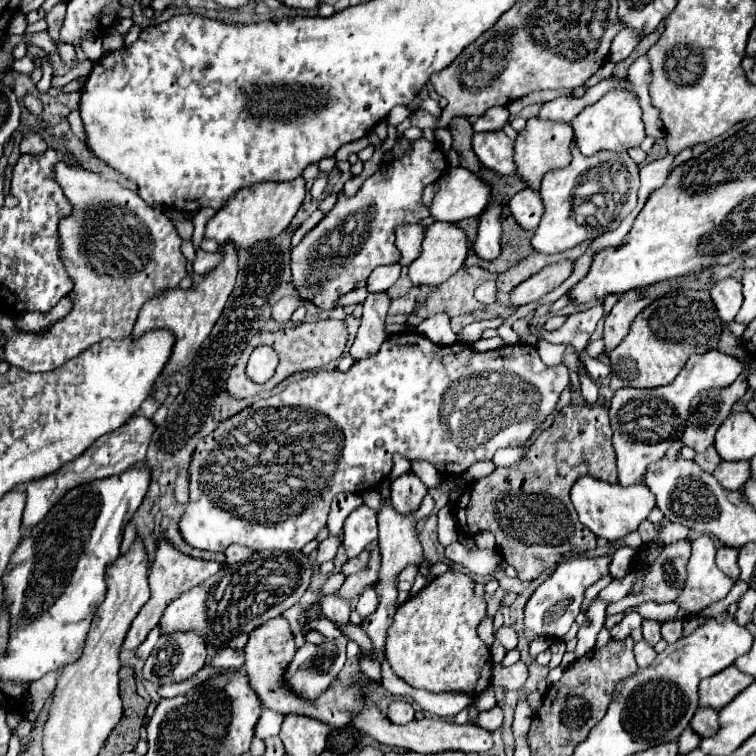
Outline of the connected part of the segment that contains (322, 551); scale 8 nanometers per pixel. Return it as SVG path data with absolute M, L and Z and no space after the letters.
M328 536L320 546L318 546L318 556L316 564L322 564L326 560L332 560L336 556L336 550L340 546L340 536Z

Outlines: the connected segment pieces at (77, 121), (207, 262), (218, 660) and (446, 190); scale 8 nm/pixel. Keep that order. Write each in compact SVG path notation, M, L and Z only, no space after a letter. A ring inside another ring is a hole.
M74 110L74 112L68 116L68 122L70 122L70 126L72 126L74 136L76 136L80 142L86 144L86 132L84 132L84 124L82 124L82 118L80 118L78 110Z
M198 248L192 266L194 266L194 272L196 272L196 274L206 274L206 272L210 272L218 262L220 262L220 252L208 254L208 252L204 252L204 250Z
M222 648L218 650L212 660L210 666L214 668L240 668L245 662L244 653L242 650L234 650L234 648Z
M448 168L438 180L438 194L430 212L436 220L460 222L480 216L490 202L490 186L466 168Z

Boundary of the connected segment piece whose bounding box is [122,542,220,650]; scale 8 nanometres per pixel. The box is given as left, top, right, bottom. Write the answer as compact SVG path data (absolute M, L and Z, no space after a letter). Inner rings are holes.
M160 542L158 550L156 550L156 560L152 562L150 566L150 590L152 590L152 596L150 600L142 606L140 614L134 618L130 630L128 630L128 636L124 640L124 650L134 650L138 648L144 640L146 640L146 634L158 624L158 620L162 618L162 612L164 608L176 600L178 596L182 596L184 592L188 592L190 588L198 586L200 582L204 582L206 578L210 578L212 574L216 574L220 570L220 564L218 562L206 562L206 560L194 560L190 556L184 556L182 552L178 552L174 546L166 544L166 542Z

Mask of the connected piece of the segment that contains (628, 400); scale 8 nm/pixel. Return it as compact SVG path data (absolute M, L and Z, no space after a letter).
M710 350L698 356L692 356L684 368L684 372L680 372L680 376L676 376L676 380L664 388L652 388L652 390L638 390L638 388L622 388L616 390L612 404L610 404L610 422L612 422L612 430L614 430L614 450L616 450L616 462L618 462L618 482L622 486L630 486L636 484L650 462L656 462L664 456L664 452L668 450L668 446L682 438L682 430L684 430L684 420L688 420L688 412L690 412L690 402L694 396L698 396L698 392L706 390L706 388L724 388L730 386L744 370L744 364L728 354L722 354L718 350Z

